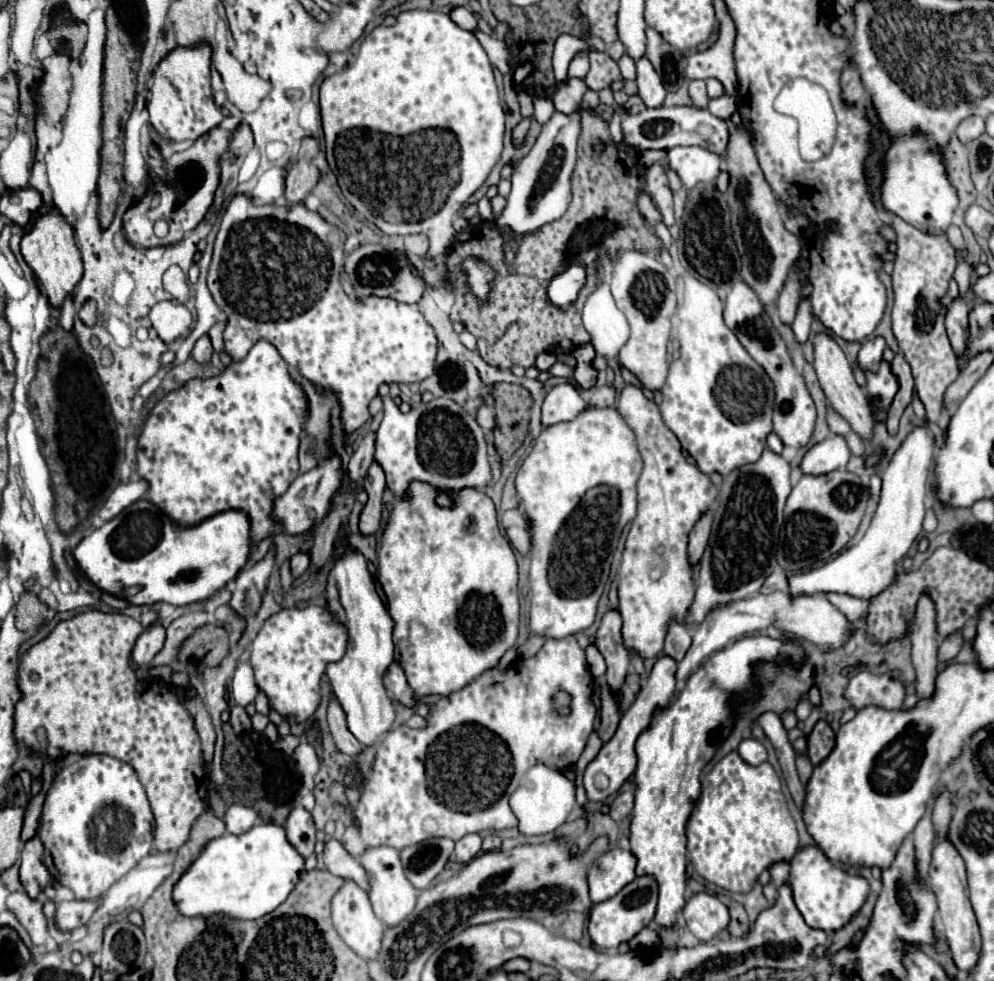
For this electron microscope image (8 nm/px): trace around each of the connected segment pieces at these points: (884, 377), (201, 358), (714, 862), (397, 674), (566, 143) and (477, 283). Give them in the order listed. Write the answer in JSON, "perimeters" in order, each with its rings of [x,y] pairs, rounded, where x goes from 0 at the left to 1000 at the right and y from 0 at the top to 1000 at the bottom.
{"perimeters":[[[[887,367],[885,377],[881,381],[871,379],[871,398],[875,404],[883,404],[885,406],[885,418],[883,418],[883,426],[889,428],[891,418],[903,398],[903,389],[899,385],[899,381],[895,379],[895,371],[891,371]]],[[[203,343],[199,349],[197,349],[197,353],[195,353],[195,357],[193,357],[193,365],[201,371],[201,373],[209,373],[211,371],[211,365],[213,365],[213,351],[211,351],[211,345],[209,343]]],[[[742,767],[730,769],[706,793],[704,813],[690,838],[690,854],[692,854],[692,875],[698,887],[708,897],[734,909],[746,909],[746,911],[755,909],[769,885],[785,877],[795,877],[803,866],[801,838],[793,828],[791,811],[787,809],[787,799],[781,785],[773,777],[765,781],[755,781],[744,773]]],[[[398,675],[390,681],[388,691],[386,691],[386,697],[392,703],[392,707],[396,707],[398,714],[402,714],[408,720],[416,720],[416,714],[414,714],[416,712],[416,705],[410,701],[408,689],[406,689],[404,681]]],[[[557,114],[557,118],[547,126],[539,147],[523,163],[515,177],[515,194],[509,200],[509,212],[497,224],[497,230],[505,236],[507,243],[507,269],[515,271],[521,257],[521,245],[533,236],[539,236],[547,228],[563,224],[573,210],[573,179],[579,167],[579,143],[584,137],[584,118],[567,118]]],[[[471,263],[467,267],[467,277],[471,279],[471,290],[475,294],[475,298],[481,302],[481,304],[489,304],[491,296],[493,296],[493,290],[495,290],[495,283],[497,283],[497,277],[495,273],[489,269],[489,267],[481,267],[477,263]]]]}

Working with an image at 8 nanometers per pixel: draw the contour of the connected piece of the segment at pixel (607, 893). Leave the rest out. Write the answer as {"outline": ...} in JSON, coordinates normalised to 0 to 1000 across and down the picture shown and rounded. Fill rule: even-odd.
{"outline":[[[614,864],[614,869],[602,873],[592,887],[592,905],[598,922],[620,913],[630,901],[634,901],[640,891],[640,875],[636,869]]]}

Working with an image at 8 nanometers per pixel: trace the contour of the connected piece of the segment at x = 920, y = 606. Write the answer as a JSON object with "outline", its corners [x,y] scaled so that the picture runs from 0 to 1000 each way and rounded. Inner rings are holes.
{"outline":[[[930,603],[922,616],[922,628],[918,636],[918,677],[922,681],[922,707],[934,712],[940,705],[940,691],[944,687],[944,640],[942,620],[934,603]]]}

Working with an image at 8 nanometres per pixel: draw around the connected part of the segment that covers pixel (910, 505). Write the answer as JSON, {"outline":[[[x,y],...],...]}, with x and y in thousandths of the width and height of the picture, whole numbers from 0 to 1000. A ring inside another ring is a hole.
{"outline":[[[920,434],[899,461],[893,477],[887,481],[887,502],[883,518],[869,548],[861,557],[841,567],[837,573],[815,583],[793,587],[795,610],[821,606],[853,606],[857,610],[873,614],[875,608],[883,608],[883,603],[889,603],[897,595],[903,573],[913,565],[928,542],[930,506],[940,473],[940,459],[940,444],[934,440],[934,434]]]}

